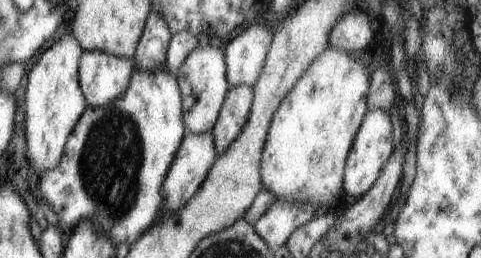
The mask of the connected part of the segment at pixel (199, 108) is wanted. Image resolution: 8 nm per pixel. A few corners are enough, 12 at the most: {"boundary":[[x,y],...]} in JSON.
{"boundary":[[195,45],[176,73],[182,121],[211,132],[229,85],[223,46]]}

